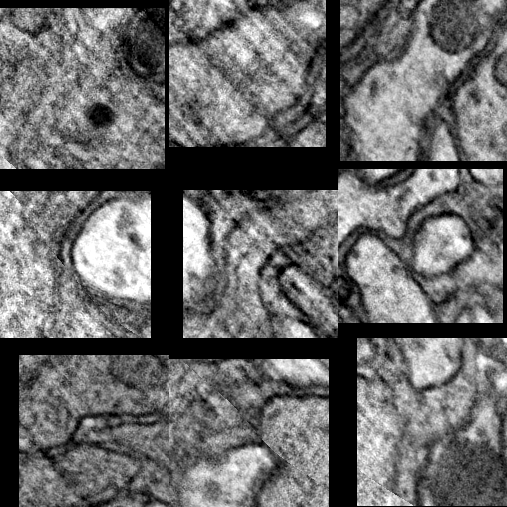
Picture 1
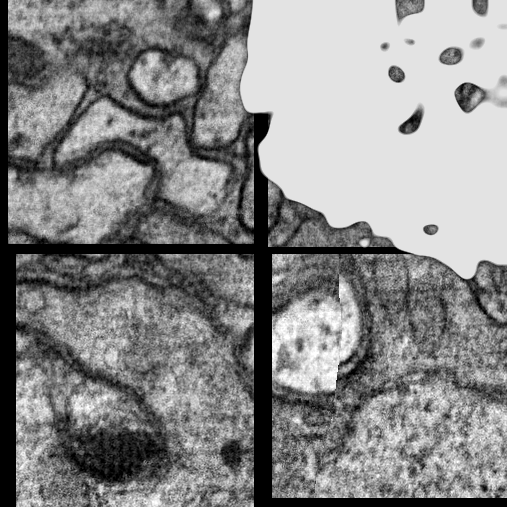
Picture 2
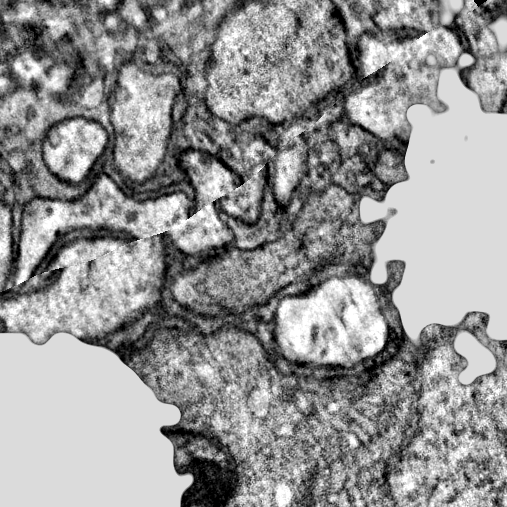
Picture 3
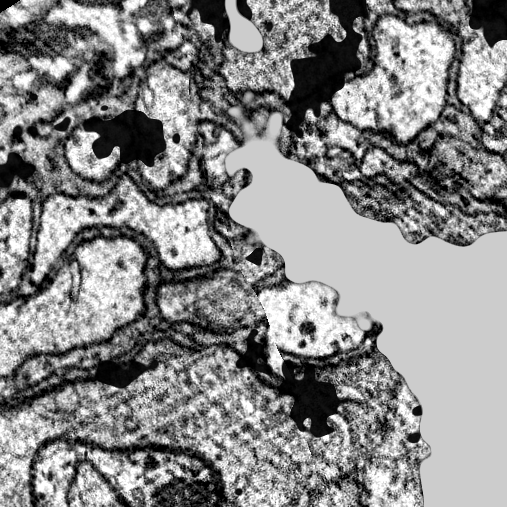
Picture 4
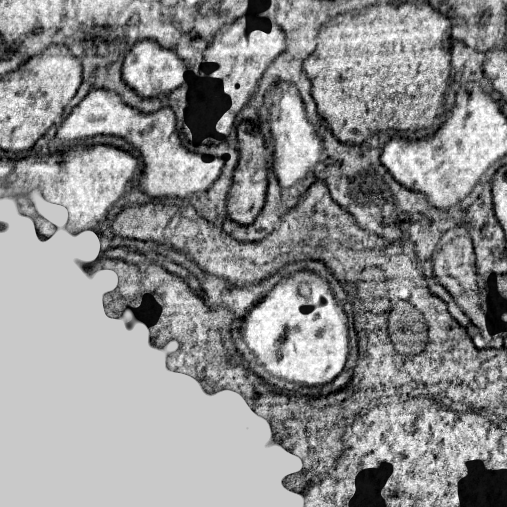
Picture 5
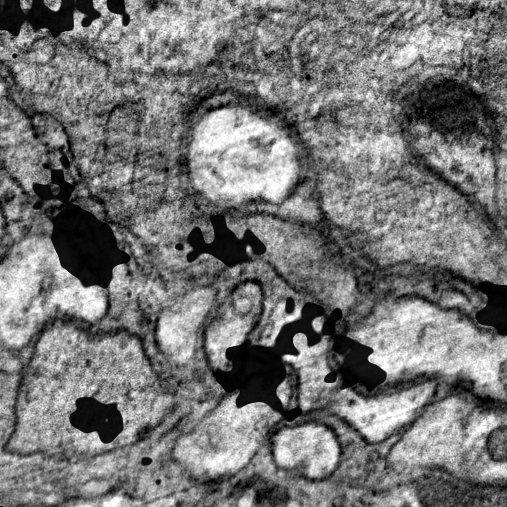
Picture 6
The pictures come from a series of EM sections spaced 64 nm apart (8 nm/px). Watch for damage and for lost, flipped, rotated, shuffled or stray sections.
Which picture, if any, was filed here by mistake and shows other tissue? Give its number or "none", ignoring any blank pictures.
none

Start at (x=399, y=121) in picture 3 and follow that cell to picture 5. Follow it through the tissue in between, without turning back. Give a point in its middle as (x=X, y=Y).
(x=447, y=166)

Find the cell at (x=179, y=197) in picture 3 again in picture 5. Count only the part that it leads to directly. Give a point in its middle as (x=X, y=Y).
(x=169, y=170)

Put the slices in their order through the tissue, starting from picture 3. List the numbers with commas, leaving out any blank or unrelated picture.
3, 4, 6, 2, 1, 5

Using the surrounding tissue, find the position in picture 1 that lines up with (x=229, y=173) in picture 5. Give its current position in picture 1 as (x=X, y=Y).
(x=334, y=286)

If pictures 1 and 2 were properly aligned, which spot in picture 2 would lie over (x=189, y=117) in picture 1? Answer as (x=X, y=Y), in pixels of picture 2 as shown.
(x=205, y=354)

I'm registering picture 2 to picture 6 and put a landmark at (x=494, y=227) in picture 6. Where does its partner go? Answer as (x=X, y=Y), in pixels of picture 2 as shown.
(x=38, y=345)

